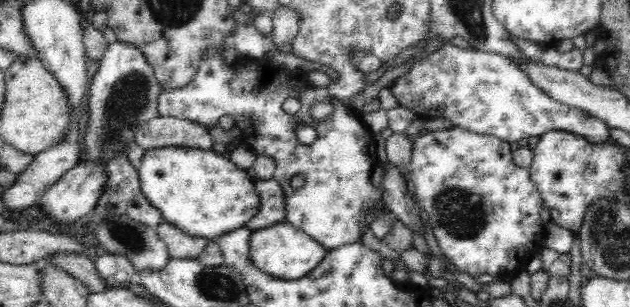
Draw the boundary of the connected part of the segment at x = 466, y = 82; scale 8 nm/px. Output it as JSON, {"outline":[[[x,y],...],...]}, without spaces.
{"outline":[[[450,41],[413,65],[388,89],[398,107],[413,111],[418,118],[445,119],[452,122],[453,128],[490,135],[508,144],[540,138],[550,131],[574,133],[592,144],[610,139],[609,128],[600,119],[553,101],[511,58],[472,47],[460,49]]]}

